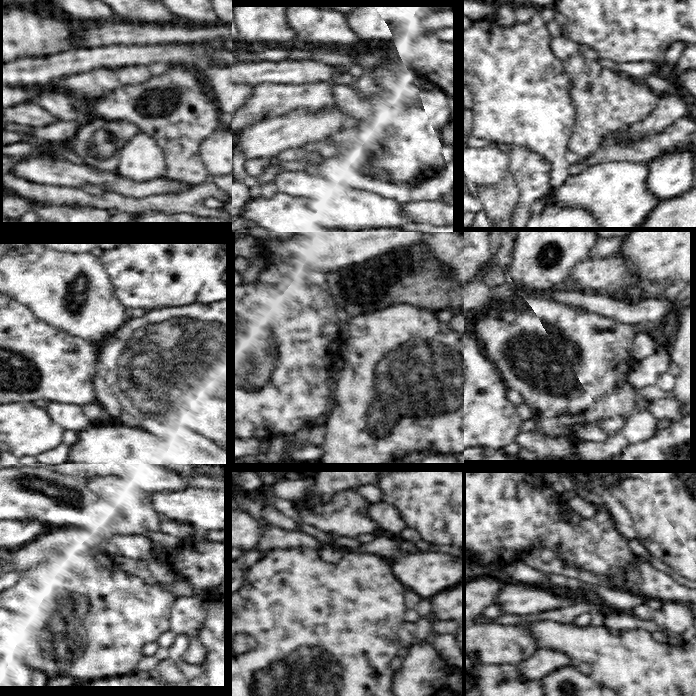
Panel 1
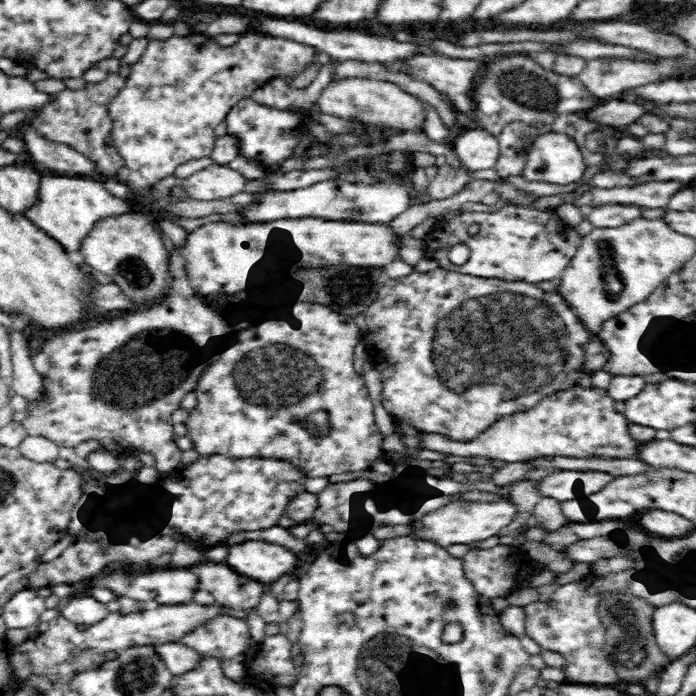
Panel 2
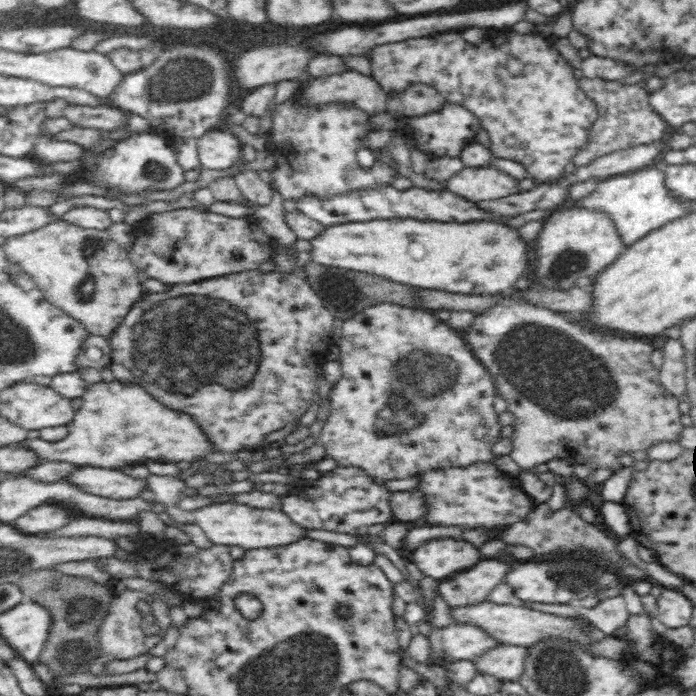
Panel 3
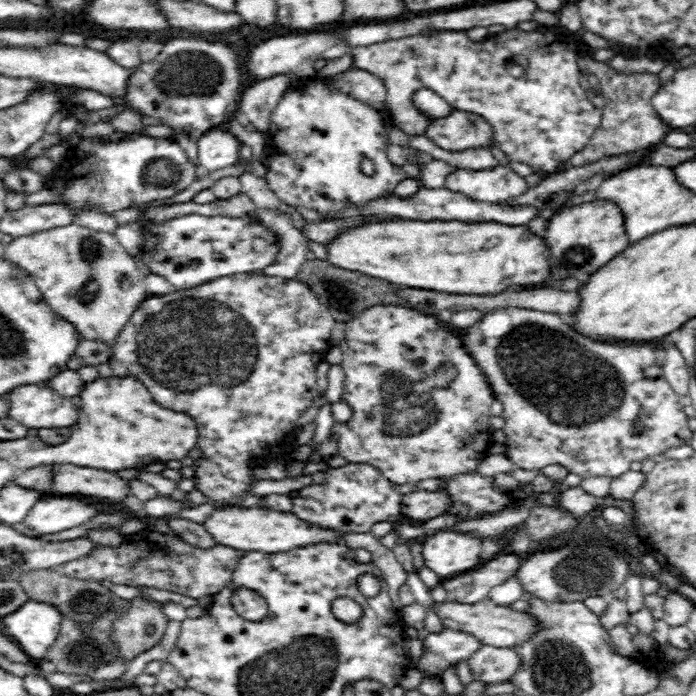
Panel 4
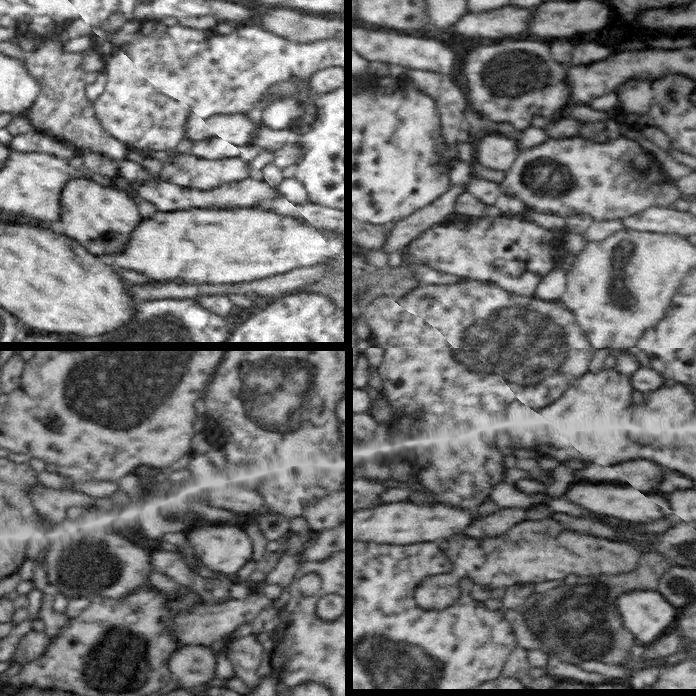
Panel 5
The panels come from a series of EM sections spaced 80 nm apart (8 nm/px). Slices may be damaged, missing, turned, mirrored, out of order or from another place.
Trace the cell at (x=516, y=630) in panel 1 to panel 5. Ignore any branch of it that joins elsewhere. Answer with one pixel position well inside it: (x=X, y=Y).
(x=245, y=653)

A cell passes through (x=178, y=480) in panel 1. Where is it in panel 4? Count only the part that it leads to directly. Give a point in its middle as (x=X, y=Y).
(x=67, y=480)

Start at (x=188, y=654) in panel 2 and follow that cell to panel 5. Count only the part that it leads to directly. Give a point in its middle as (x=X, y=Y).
(x=195, y=665)

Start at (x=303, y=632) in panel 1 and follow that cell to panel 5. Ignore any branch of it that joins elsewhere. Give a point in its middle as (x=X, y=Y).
(x=393, y=661)

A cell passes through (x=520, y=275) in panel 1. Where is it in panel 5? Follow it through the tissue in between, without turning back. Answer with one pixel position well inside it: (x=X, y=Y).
(x=99, y=218)

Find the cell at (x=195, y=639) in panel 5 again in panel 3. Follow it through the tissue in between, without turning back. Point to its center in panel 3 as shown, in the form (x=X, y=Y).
(x=511, y=625)

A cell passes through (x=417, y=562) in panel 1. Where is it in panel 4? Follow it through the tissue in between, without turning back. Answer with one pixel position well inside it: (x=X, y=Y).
(x=448, y=553)

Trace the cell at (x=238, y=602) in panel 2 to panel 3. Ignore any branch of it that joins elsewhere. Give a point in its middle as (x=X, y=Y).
(x=472, y=587)

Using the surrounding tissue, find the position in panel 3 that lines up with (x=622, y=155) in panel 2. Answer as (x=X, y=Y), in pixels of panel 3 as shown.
(x=73, y=155)

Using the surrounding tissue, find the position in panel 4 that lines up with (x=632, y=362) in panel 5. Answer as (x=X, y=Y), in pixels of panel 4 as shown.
(x=80, y=366)

